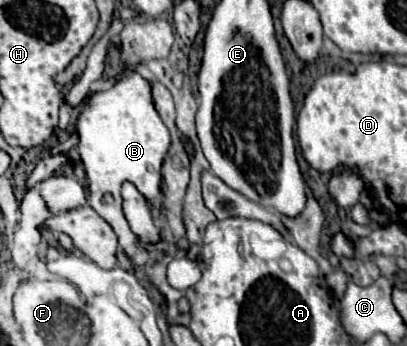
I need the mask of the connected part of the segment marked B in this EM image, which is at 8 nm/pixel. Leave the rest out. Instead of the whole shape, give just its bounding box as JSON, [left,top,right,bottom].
[76,71,170,265]

